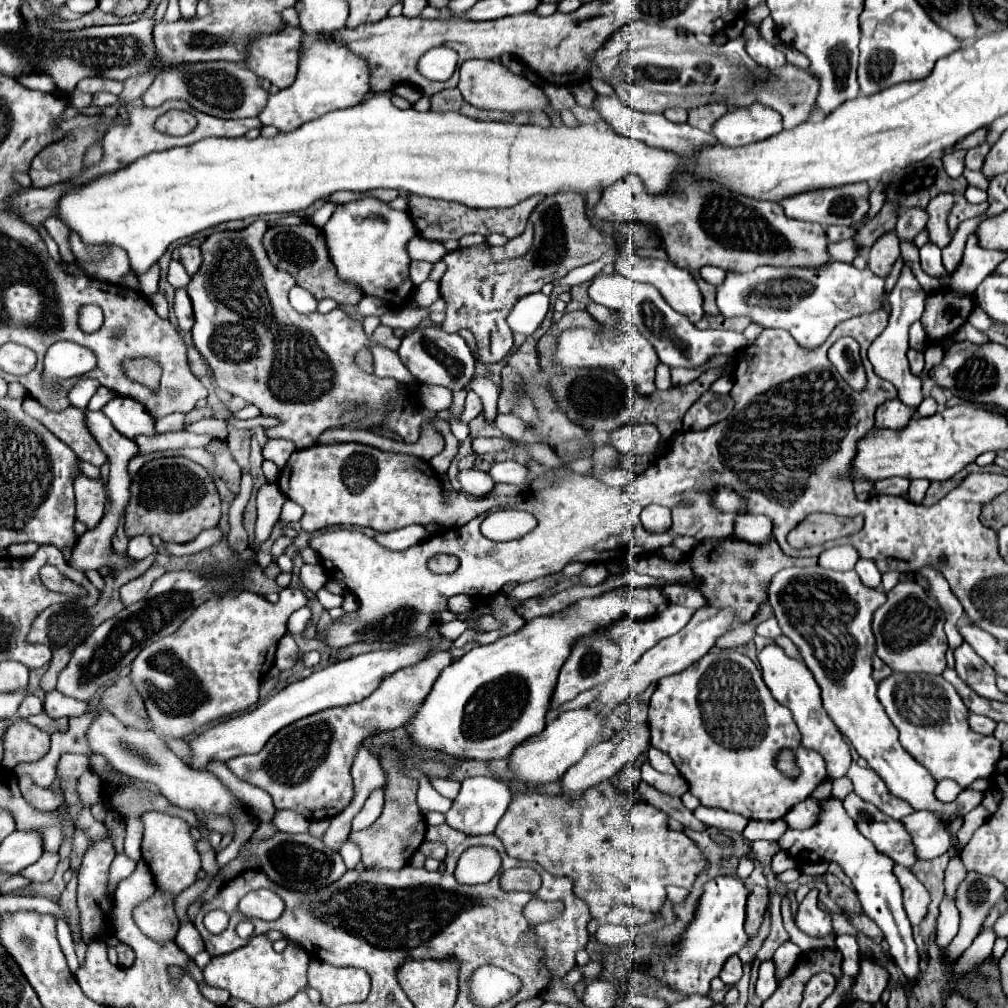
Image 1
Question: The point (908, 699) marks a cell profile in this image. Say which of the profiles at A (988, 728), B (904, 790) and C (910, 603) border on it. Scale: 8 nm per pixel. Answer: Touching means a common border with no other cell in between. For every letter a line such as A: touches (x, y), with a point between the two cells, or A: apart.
A: touches (975, 731)
B: touches (898, 738)
C: touches (917, 672)

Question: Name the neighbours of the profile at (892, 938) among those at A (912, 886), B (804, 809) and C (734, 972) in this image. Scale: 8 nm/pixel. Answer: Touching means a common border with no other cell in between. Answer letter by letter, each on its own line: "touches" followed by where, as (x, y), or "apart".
A: touches (901, 895)
B: touches (813, 823)
C: apart

